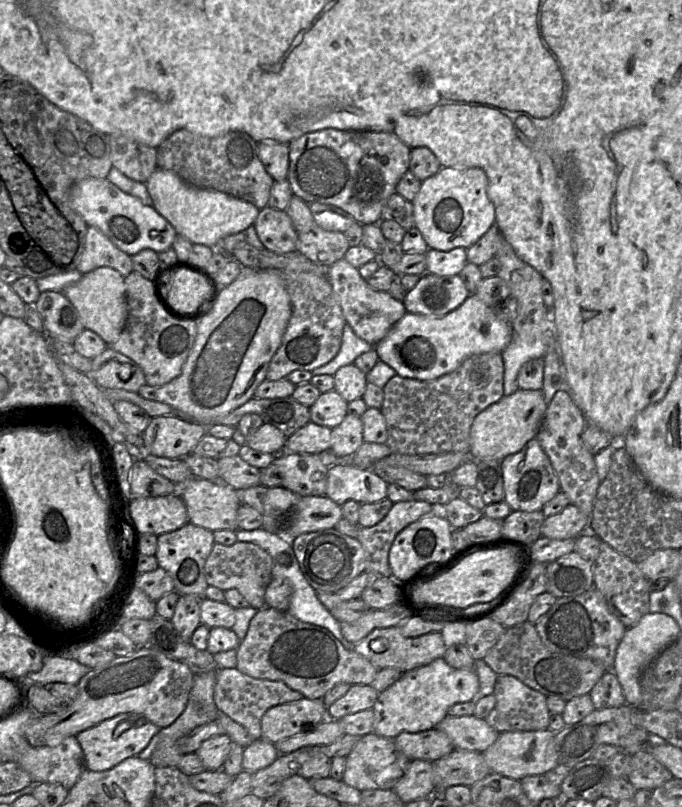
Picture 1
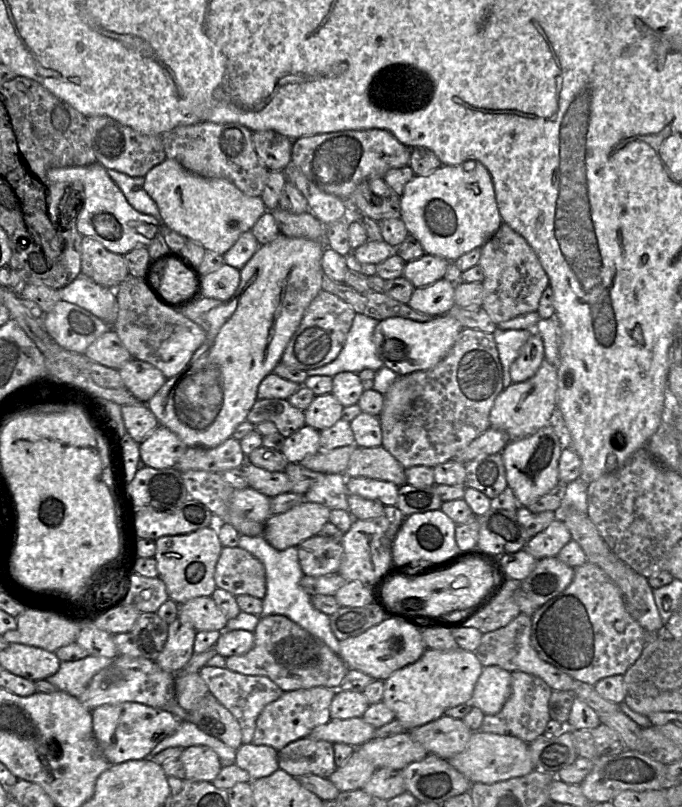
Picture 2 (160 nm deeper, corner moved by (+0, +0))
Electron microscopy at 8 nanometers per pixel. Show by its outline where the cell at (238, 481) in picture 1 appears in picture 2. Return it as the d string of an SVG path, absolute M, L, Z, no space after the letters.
M245 461L242 470L248 482L248 487L272 498L278 494L291 492L291 482L284 471L270 472Z

